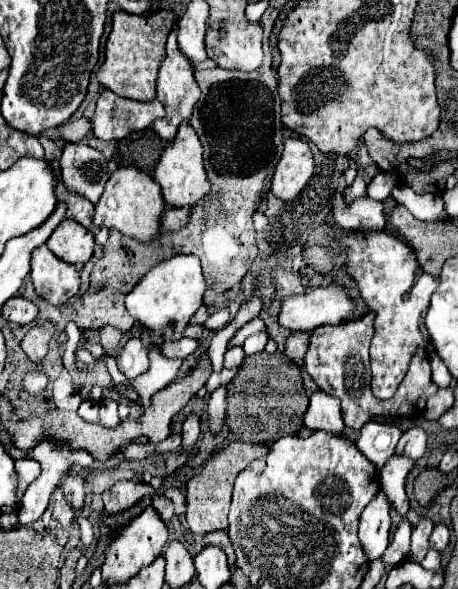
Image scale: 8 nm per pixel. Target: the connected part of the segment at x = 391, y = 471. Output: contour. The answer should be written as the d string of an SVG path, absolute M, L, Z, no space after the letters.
M393 455L389 459L389 463L385 463L385 467L381 469L381 487L385 491L385 495L389 497L389 503L399 511L399 515L405 517L409 511L409 501L405 495L405 477L409 473L409 469L413 467L413 459L409 457L397 457Z

